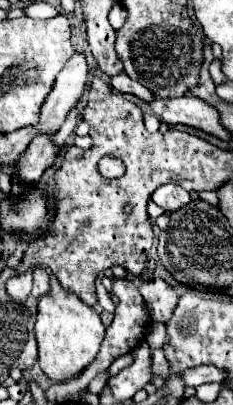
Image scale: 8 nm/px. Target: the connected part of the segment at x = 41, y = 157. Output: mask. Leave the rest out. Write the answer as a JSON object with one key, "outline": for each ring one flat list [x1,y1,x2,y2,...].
{"outline":[[39,134,31,140,31,146,23,152,17,162,17,174,23,178,23,186,39,182,43,172,51,168,59,156,61,148,55,144,55,134]]}

